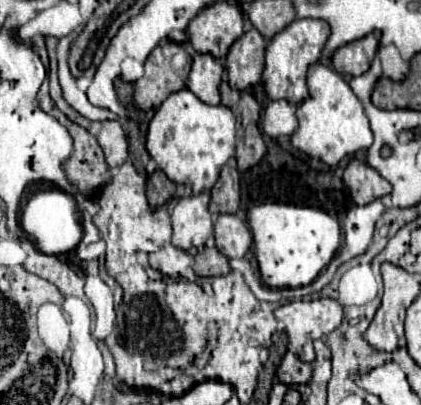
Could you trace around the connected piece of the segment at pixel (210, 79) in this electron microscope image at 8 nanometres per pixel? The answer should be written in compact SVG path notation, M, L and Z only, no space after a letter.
M195 54L193 66L187 78L187 88L203 102L219 104L219 82L223 74L223 64L211 54Z

